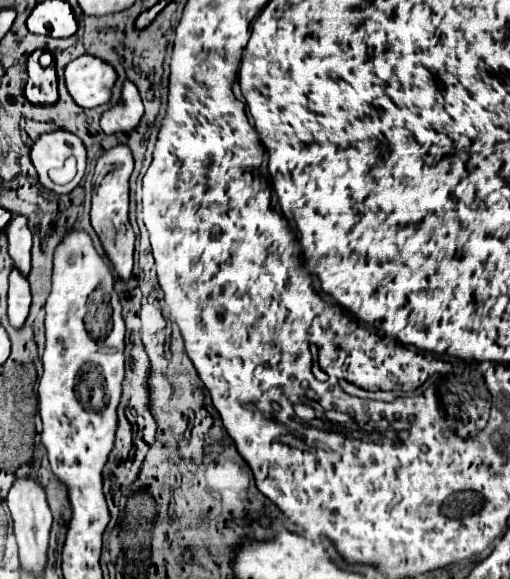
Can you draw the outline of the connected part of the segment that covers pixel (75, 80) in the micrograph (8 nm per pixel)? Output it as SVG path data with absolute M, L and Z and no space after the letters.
M88 53L66 65L66 87L80 107L108 103L116 79L118 75L110 63Z

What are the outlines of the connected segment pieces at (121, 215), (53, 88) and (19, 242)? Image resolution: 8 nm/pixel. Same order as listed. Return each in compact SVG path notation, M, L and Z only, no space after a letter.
M118 145L108 149L96 163L94 171L94 193L92 193L92 227L96 235L102 241L102 247L114 265L118 277L122 281L128 281L132 277L132 253L134 253L134 231L128 221L128 179L134 169L134 159L132 153L126 145Z
M34 51L28 57L28 83L26 83L26 99L34 105L46 107L48 103L56 103L58 95L58 77L56 67L42 67L40 65L42 51Z
M14 215L10 225L6 227L6 235L8 235L8 251L10 257L14 261L14 267L28 277L30 271L30 249L32 249L32 233L28 229L26 217L22 215Z

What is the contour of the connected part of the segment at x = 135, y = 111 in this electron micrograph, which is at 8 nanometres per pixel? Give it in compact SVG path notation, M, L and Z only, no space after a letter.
M126 81L124 89L122 89L120 103L116 107L112 107L112 109L102 113L100 125L102 125L102 131L106 135L124 133L124 131L136 129L136 125L140 123L142 115L144 115L144 105L140 101L138 89L136 89L134 83Z

